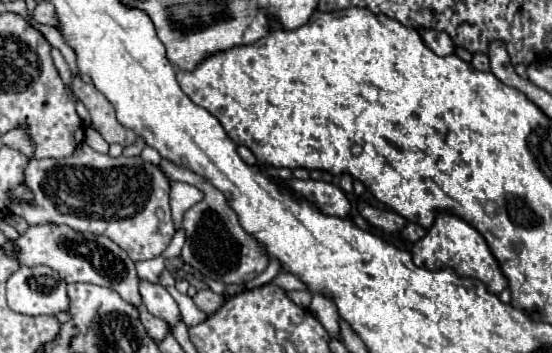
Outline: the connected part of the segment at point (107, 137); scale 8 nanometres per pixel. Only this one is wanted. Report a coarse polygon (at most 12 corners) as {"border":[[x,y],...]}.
{"border":[[74,75],[72,89],[108,143],[134,145],[134,131],[118,125],[114,107]]}

